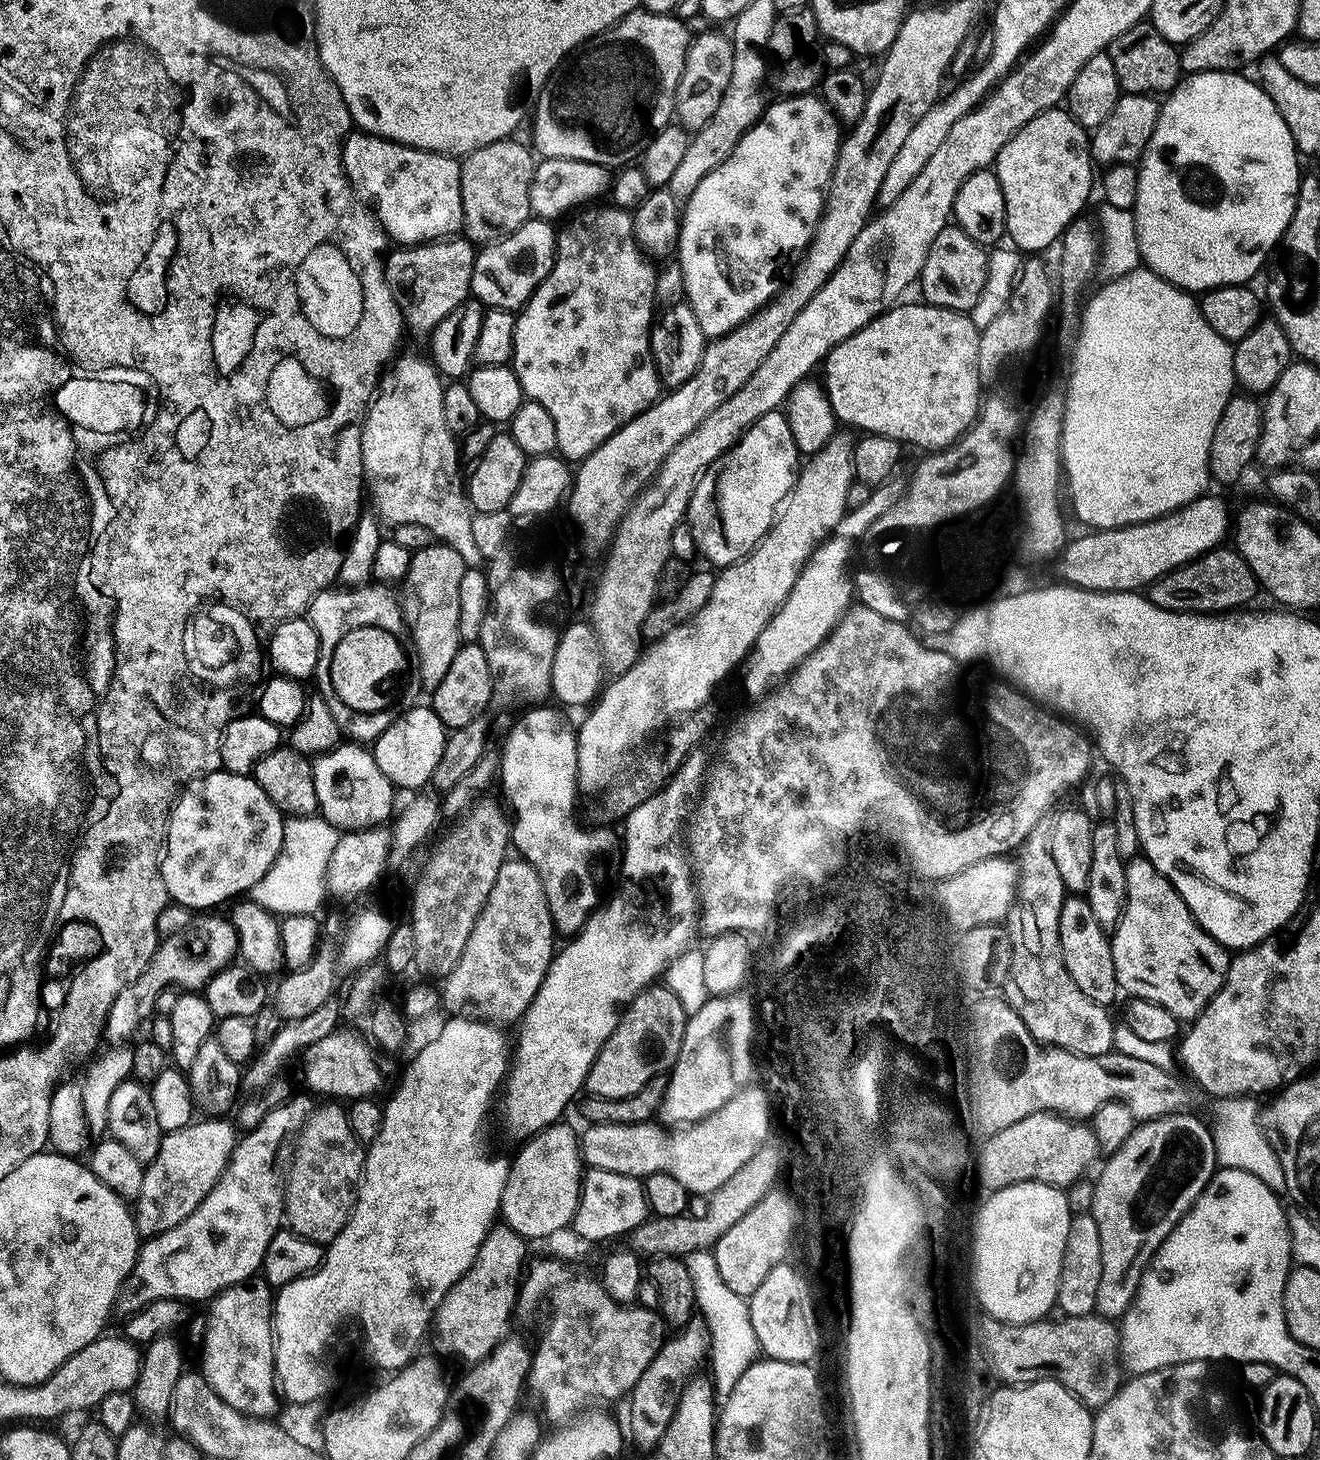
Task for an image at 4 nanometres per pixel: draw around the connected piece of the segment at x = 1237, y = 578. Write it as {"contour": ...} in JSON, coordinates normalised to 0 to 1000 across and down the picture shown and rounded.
{"contour":[[[925,374],[920,378],[915,378],[911,382],[908,382],[903,386],[895,388],[889,390],[886,395],[881,395],[876,400],[869,403],[868,408],[874,415],[880,418],[886,418],[889,421],[894,419],[906,419],[907,423],[919,421],[933,421],[937,418],[942,418],[952,408],[955,408],[956,403],[950,390],[939,382],[939,378],[930,374]]]}

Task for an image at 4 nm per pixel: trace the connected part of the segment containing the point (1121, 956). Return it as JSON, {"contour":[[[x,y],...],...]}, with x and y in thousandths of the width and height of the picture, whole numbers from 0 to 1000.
{"contour":[[[858,588],[855,591],[853,623],[850,626],[850,632],[841,641],[844,651],[844,664],[847,664],[849,680],[858,685],[867,684],[877,688],[895,700],[905,700],[926,678],[934,655],[931,650],[917,642],[917,640],[909,635],[909,632],[886,603],[877,599],[877,596],[870,588],[863,588]]]}

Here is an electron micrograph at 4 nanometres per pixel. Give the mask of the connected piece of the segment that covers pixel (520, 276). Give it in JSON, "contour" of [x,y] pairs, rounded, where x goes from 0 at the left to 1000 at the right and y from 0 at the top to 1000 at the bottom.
{"contour":[[[404,149],[389,160],[367,167],[361,173],[358,203],[373,212],[393,214],[405,204],[421,182],[423,159],[416,151]]]}

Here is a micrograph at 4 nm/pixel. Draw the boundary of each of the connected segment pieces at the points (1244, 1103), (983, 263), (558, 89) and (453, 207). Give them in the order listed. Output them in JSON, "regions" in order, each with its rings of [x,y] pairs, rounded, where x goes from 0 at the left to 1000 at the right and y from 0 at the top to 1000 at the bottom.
{"regions":[[[[945,751],[925,751],[921,753],[920,764],[921,766],[920,779],[922,797],[927,800],[941,801],[950,804],[960,814],[969,819],[975,818],[976,810],[967,787],[956,777],[953,770],[954,754]]],[[[719,153],[710,162],[707,162],[704,168],[702,179],[697,191],[698,195],[700,195],[701,206],[712,212],[736,214],[749,190],[748,176],[749,173],[745,168],[738,166],[723,153]]],[[[483,7],[478,8],[473,14],[469,14],[464,19],[459,20],[455,25],[452,25],[449,27],[445,27],[439,33],[436,33],[430,40],[421,46],[421,49],[419,51],[417,60],[414,63],[415,68],[411,69],[406,74],[406,88],[403,90],[404,95],[406,95],[406,99],[405,98],[405,103],[413,110],[430,109],[438,112],[455,112],[461,116],[466,116],[466,112],[470,112],[469,114],[475,113],[478,110],[476,109],[482,103],[483,106],[497,91],[510,84],[514,59],[517,56],[517,51],[520,48],[520,37],[523,34],[526,24],[525,20],[521,19],[523,18],[511,10],[499,11],[498,8]]],[[[267,92],[261,97],[261,116],[270,135],[273,140],[285,142],[283,147],[288,155],[295,165],[303,168],[327,167],[351,160],[348,113],[349,110],[342,107],[308,101],[289,93]]]]}

